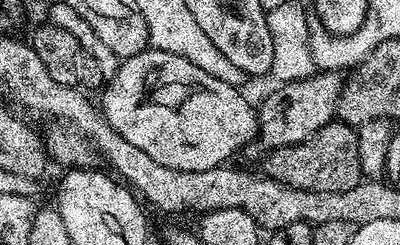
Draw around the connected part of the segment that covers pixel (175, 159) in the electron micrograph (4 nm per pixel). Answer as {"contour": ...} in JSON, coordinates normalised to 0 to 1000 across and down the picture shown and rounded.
{"contour":[[[373,192],[303,241],[300,278],[268,331],[258,376],[260,396],[245,408],[245,441],[260,490],[275,498],[275,514],[285,514],[285,531],[295,531],[315,580],[375,629],[385,661],[425,678],[425,694],[503,702],[568,673],[578,657],[570,649],[590,616],[615,608],[643,567],[643,445],[615,396],[600,392],[603,363],[515,302],[515,286],[495,286],[485,253],[445,220]]]}

